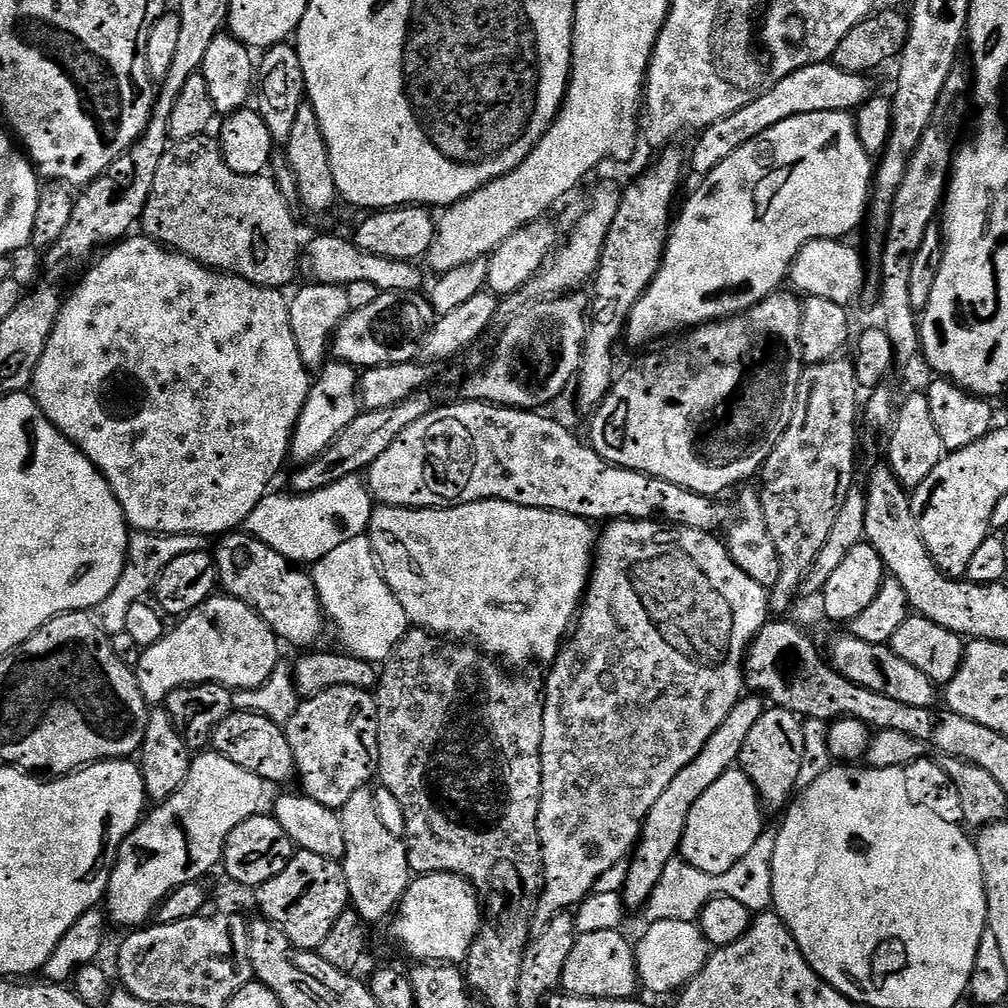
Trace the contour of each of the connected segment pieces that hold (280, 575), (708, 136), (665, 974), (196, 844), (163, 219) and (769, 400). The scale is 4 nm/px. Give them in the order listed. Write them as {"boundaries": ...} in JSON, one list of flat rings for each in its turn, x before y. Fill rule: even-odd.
{"boundaries":[[[233,530,219,537,214,559,219,587,227,595,246,602,246,606,254,609,285,645,297,644,304,648,300,650,308,650,315,645,312,643,324,632,326,617,311,575,303,567,243,530]],[[833,62,808,64,805,68,794,70,794,74,786,74,786,78,777,80,773,88,766,94,754,98,750,106,742,106,742,110,734,110,726,118,714,122,709,128,699,133,700,141,690,148,690,168,697,172,697,177,707,176,714,166,723,162,738,146,758,138,770,126,778,126,786,118,794,118,798,114,811,112,847,112,855,110,873,95,874,88,870,79,858,73,848,73]],[[659,920,648,924,646,930,648,933,634,948,639,987,656,996,679,993,706,966,710,955,708,939,702,934,699,923]],[[204,750,193,759,188,768,186,782,178,786,178,790,170,798,159,801,156,808,141,819,140,825,120,843,108,879,106,893,106,916,123,930,136,930,147,925,153,919,160,904,178,886,186,886,203,881,203,876,212,867,221,863,224,844,228,835,246,818,257,815,261,811,260,799,264,796,266,785,250,770,242,770,242,766,234,766,230,758,222,758,216,752]],[[205,134,189,140,177,140,164,153,158,162,158,174,154,174,154,186,144,207,143,235,171,251,197,260,206,268,231,272,233,276,241,276,263,288,287,289,296,272,298,276,298,265,302,260,302,240,300,244,300,228,292,213,293,205,284,197,271,175,234,174,234,170,226,166,219,143,210,137]],[[784,291,773,292,762,302,740,312,737,316,728,316,725,320,714,320,711,324,699,325,685,335,688,336,685,340,680,340,677,344,662,349,661,352,652,352,649,356,642,357,633,368,626,369,624,373,621,371,615,377,612,389,608,391,606,398,599,404,595,412,591,413,592,440,590,439,590,447,603,460,609,460,611,464,617,464,620,468,642,472,656,479,674,483,678,487,684,487,687,491,711,498,719,497,719,492,724,492,727,488,732,488,735,484,750,479,755,472,757,475,770,458,774,446,778,446,782,434,786,434,786,426,790,426,790,418,794,418,800,380,804,377,806,367,804,351,800,345,802,304,791,291,788,291,789,293]]]}

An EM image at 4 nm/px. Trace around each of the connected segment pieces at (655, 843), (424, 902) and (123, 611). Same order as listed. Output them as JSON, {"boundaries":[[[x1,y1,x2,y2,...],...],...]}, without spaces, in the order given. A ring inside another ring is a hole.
{"boundaries":[[[745,695,736,703,734,710,726,714,726,722,722,722,722,726,710,734,710,742,702,746,698,758,694,758,690,766,678,770,678,778,674,778,674,782,666,786,662,798,650,806,650,814,646,814,639,841,627,861,628,873,622,891,625,909,640,910,648,903,650,894,654,894,654,886,658,886,658,881,662,879,662,870,666,870,670,861,677,859,682,834,686,830,686,818,690,810,694,810,694,802,698,802,698,798,702,798,702,794,706,794,706,790,710,790,710,786,714,786,714,782,718,782,718,778,722,778,722,774,729,772,739,761,742,746,746,746,746,737,750,730,754,730,754,722,762,718,764,711,766,704,759,695]],[[430,872,409,883,400,906,391,917,392,936,412,962,439,962,459,965,468,956,474,938,480,933,482,905,468,881,458,874]],[[133,531,129,533,127,556,124,558,122,576,118,585,92,610,95,625,101,633,111,638,114,634,125,631,128,608,136,602,143,601,155,589,157,578,162,570,174,562,182,554,209,551,212,546,211,537,204,535,162,535,152,532]]]}

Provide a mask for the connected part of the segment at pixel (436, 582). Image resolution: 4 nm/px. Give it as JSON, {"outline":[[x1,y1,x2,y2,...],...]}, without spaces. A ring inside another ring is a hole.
{"outline":[[479,500,460,504,456,508,395,508,389,504,382,504,373,507,366,535,385,582,398,598,398,602,402,602,402,610,406,610,409,625,430,632,434,636,451,638,457,642,471,642,481,652,499,658,505,665,528,664,531,660,541,660,544,666,548,666,555,660,556,653,565,643,582,607,598,539,597,533,595,531,592,533,592,528,593,525,583,520,581,516,571,516,565,512,527,508,505,500]]}

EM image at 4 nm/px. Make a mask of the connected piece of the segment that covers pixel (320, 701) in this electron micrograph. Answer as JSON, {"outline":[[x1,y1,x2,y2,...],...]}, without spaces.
{"outline":[[334,686,317,696,301,699,283,730,296,763,299,791,314,802,339,810,350,802,354,790,377,779,378,710,376,697,369,689]]}

